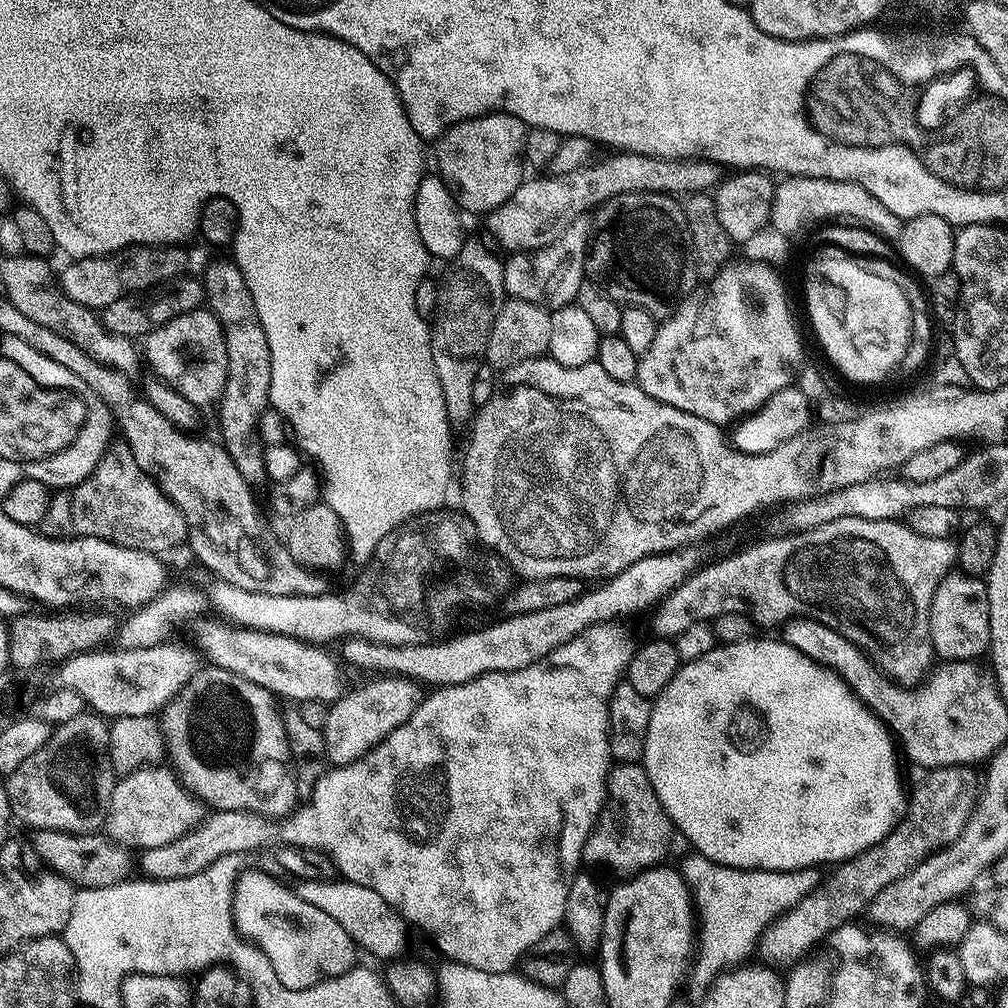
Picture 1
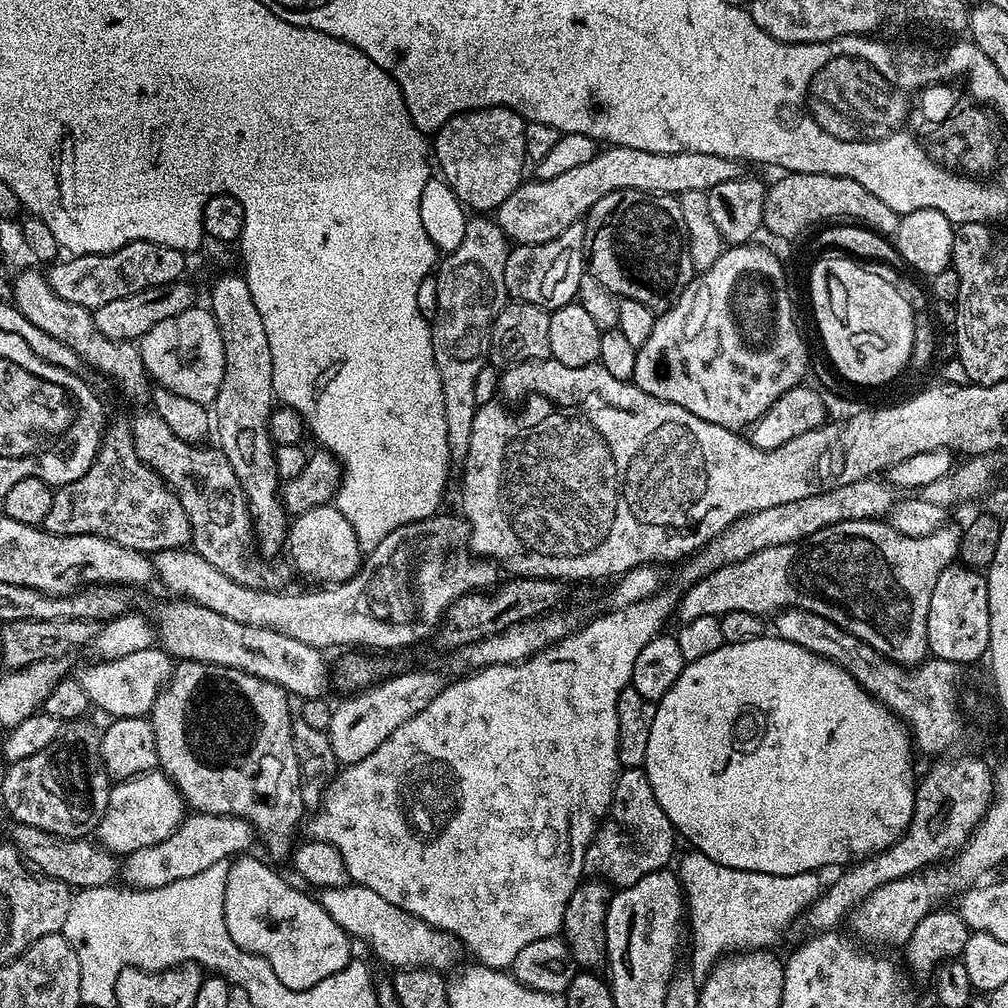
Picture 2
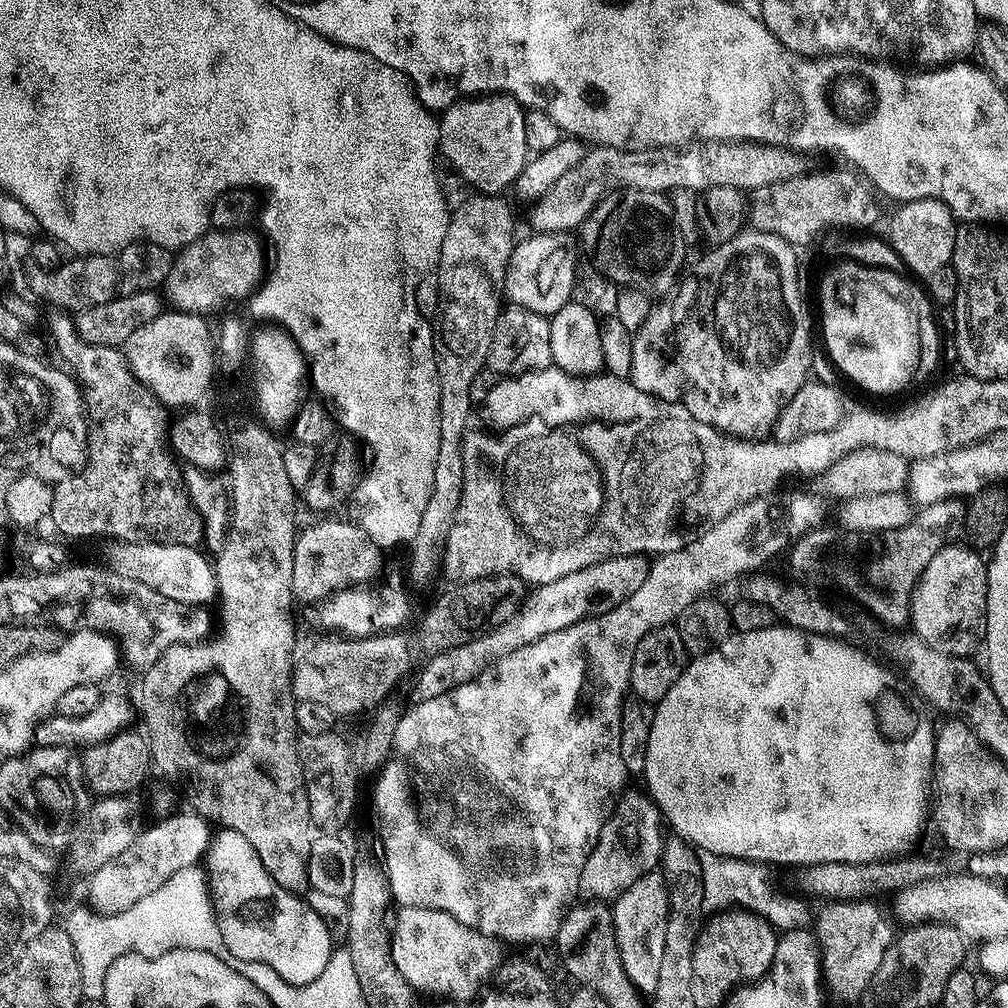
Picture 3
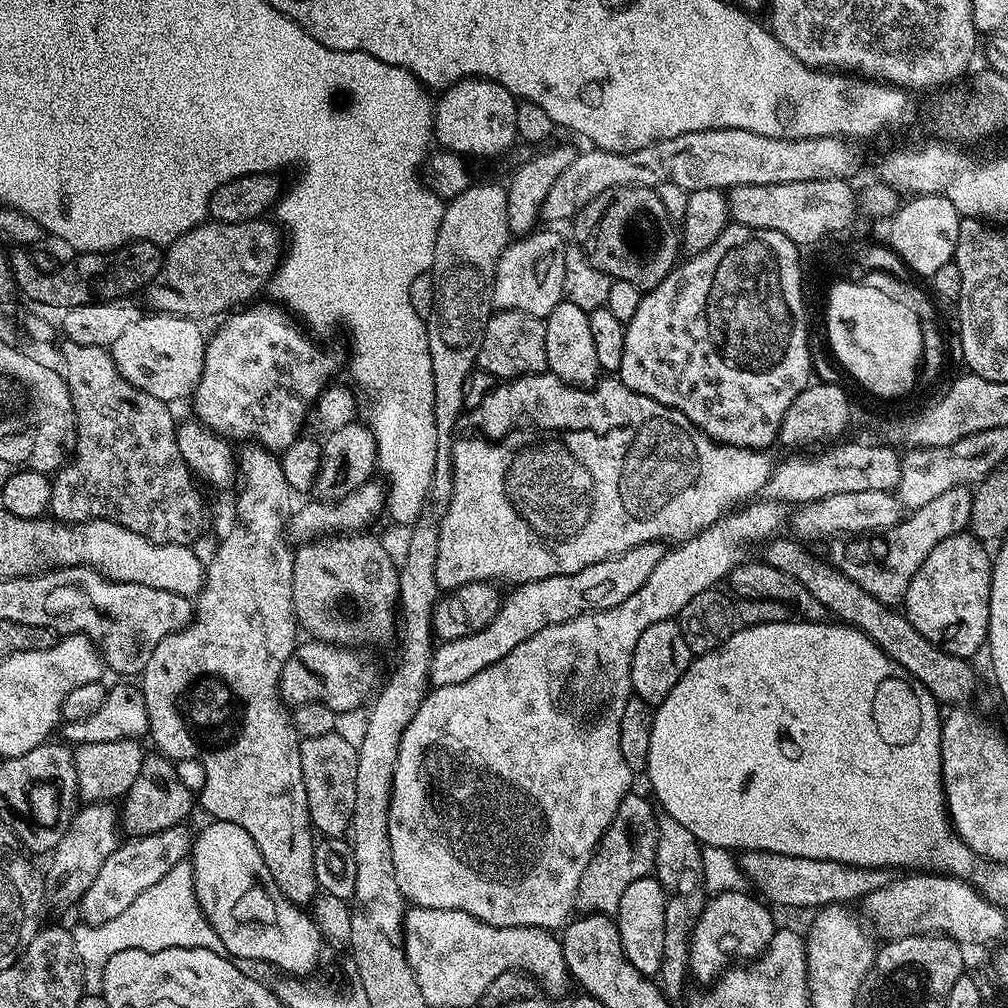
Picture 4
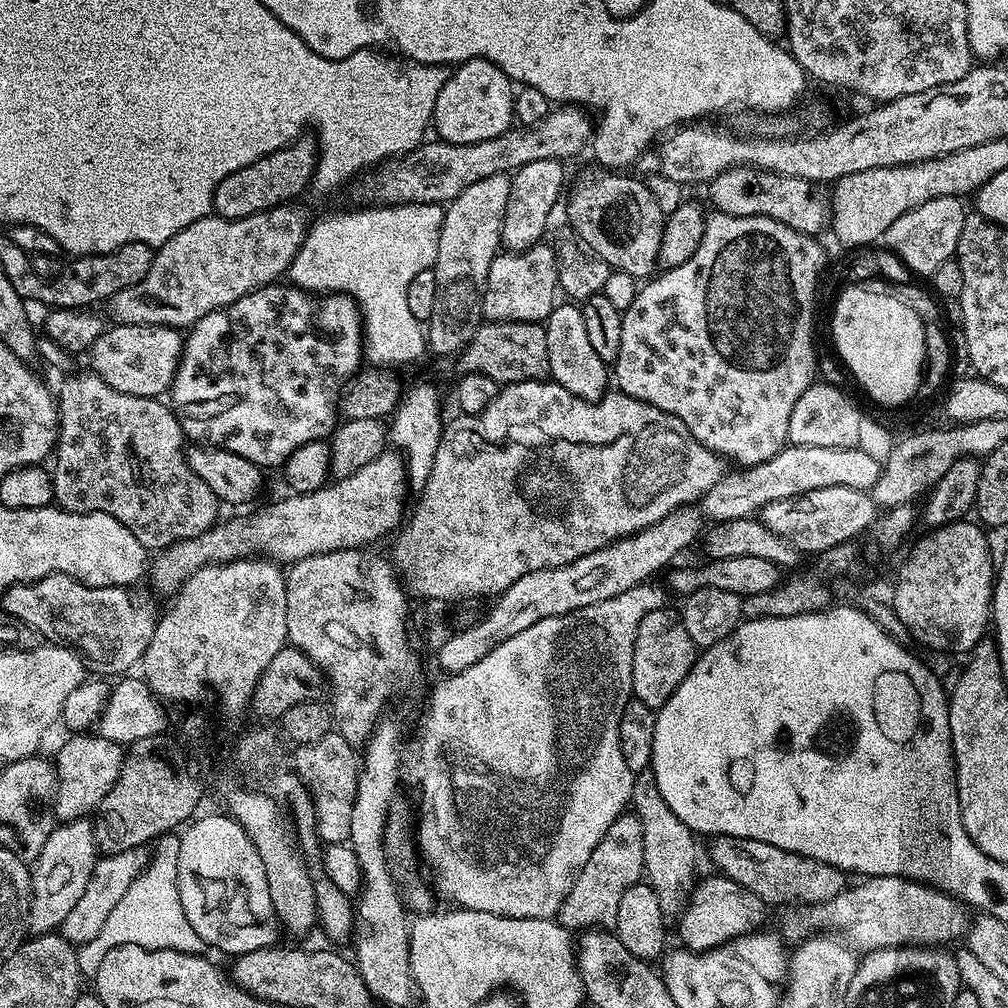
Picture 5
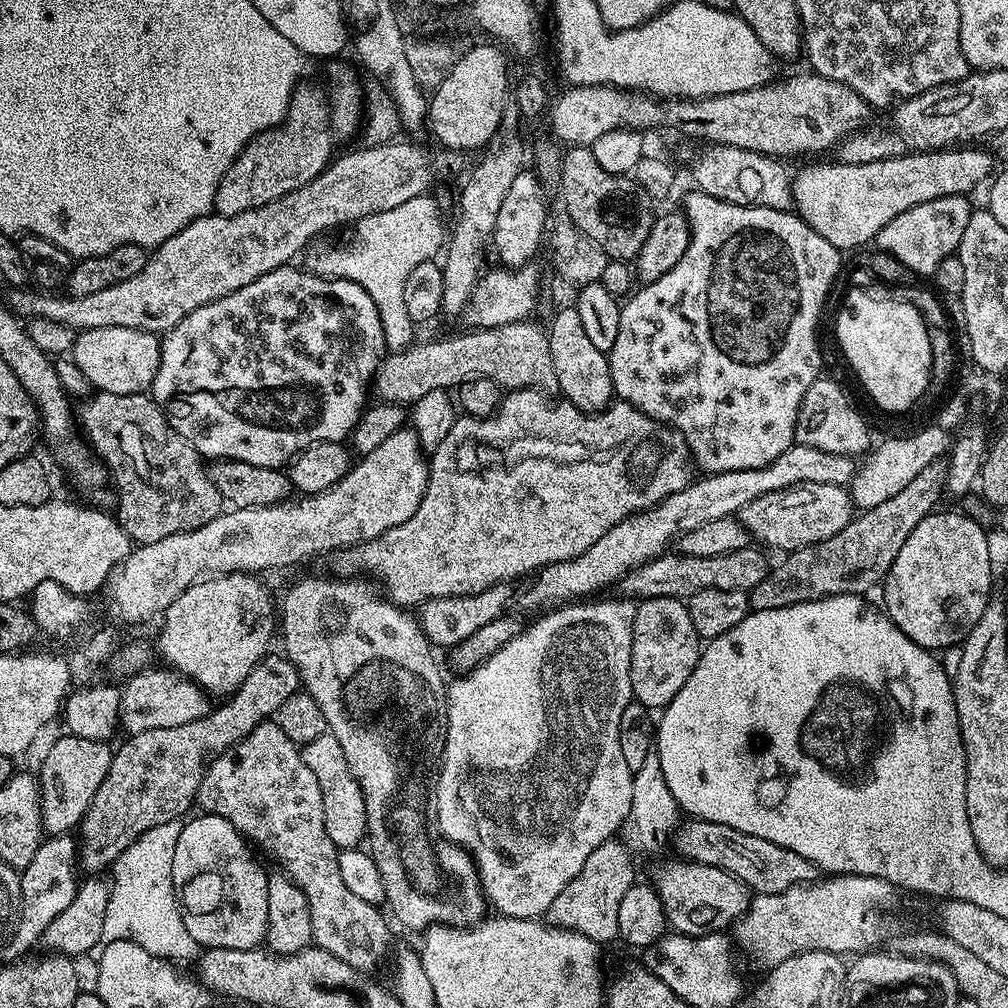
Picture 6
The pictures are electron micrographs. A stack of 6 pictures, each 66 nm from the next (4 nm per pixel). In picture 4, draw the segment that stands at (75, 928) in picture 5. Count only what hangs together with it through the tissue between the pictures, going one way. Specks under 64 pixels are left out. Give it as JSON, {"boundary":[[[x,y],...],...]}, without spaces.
{"boundary":[[[184,826],[167,828],[153,836],[129,839],[127,841],[129,844],[121,843],[114,854],[110,854],[110,858],[106,858],[106,862],[102,862],[102,870],[98,870],[98,878],[94,878],[94,882],[90,882],[86,894],[78,901],[79,907],[84,907],[83,923],[95,926],[102,922],[110,922],[110,918],[118,918],[118,914],[122,914],[122,910],[126,910],[126,906],[130,906],[130,902],[134,902],[134,898],[138,898],[138,894],[150,890],[150,886],[154,886],[156,882],[162,882],[162,878],[166,878],[166,874],[170,874],[174,865],[181,863],[189,855],[194,836],[186,829],[187,827]]]}

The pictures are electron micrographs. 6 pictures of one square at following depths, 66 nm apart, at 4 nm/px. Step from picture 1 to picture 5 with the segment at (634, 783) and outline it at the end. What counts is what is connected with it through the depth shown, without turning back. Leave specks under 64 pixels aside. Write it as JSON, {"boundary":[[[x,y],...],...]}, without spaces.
{"boundary":[[[625,810],[614,822],[614,826],[606,830],[602,842],[594,846],[594,854],[590,854],[586,866],[582,866],[582,870],[576,875],[574,886],[570,886],[570,894],[566,894],[560,907],[559,923],[569,930],[587,930],[615,925],[618,902],[622,902],[622,894],[630,886],[641,883],[643,876],[642,822],[635,812]]]}

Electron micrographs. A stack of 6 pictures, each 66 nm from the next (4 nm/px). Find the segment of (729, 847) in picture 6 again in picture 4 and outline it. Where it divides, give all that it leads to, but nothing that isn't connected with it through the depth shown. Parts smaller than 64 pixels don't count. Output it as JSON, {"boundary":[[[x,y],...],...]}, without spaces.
{"boundary":[[[746,852],[738,863],[745,877],[754,879],[765,901],[790,908],[819,910],[836,903],[850,904],[852,900],[862,900],[874,890],[885,888],[894,879],[889,868],[858,867],[833,859],[794,858],[772,852]]]}

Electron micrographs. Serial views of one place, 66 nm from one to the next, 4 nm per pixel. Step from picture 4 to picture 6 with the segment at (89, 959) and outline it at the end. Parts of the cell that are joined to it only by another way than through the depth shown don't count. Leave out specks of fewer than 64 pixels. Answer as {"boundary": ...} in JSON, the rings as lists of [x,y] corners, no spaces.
{"boundary":[[[174,819],[162,826],[154,826],[154,830],[146,830],[112,865],[106,922],[102,922],[100,935],[104,944],[129,940],[142,946],[142,950],[173,962],[194,960],[201,955],[202,945],[190,938],[186,922],[182,922],[172,881],[174,846],[178,846],[181,827],[181,821]]]}

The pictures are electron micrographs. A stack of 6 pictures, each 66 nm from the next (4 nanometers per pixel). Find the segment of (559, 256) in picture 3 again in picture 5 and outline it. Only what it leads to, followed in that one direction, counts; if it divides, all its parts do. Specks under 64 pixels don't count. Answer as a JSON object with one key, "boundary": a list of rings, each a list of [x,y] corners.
{"boundary":[[[551,243],[535,244],[525,252],[504,250],[490,262],[488,286],[484,290],[485,321],[517,320],[527,324],[539,324],[547,320],[557,300],[558,266],[556,249]]]}

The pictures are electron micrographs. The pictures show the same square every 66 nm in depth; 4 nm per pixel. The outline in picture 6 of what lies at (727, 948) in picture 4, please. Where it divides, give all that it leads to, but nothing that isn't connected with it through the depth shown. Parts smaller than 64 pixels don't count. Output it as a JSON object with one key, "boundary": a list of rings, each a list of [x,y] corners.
{"boundary":[[[680,858],[670,860],[659,866],[652,878],[656,892],[663,904],[663,912],[667,925],[675,932],[686,936],[705,936],[713,932],[723,931],[724,927],[731,927],[748,910],[751,903],[749,889],[736,877],[728,872],[710,865],[687,861]]]}

